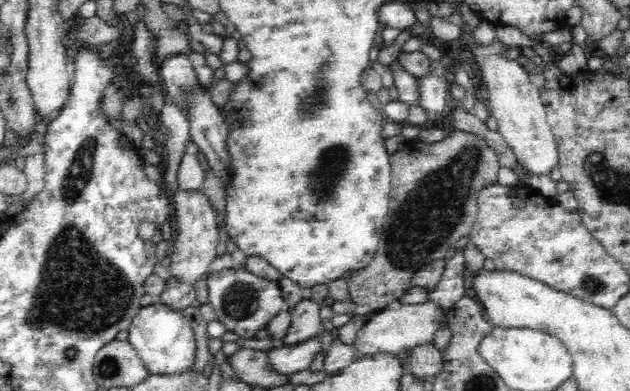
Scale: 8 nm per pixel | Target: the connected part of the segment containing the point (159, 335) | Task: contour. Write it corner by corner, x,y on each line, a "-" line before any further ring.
155,302
138,311
128,331
127,340
134,346
150,375
172,375
192,367
196,355
196,339
183,311

